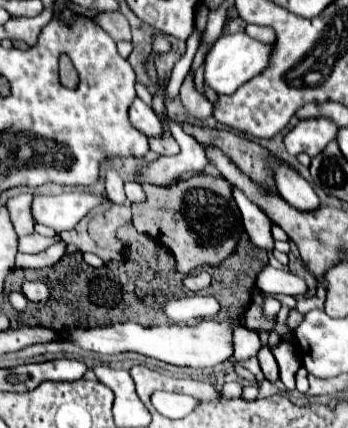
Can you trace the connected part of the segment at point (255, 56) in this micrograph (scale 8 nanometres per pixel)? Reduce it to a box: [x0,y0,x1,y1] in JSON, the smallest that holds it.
[204,33,272,95]

